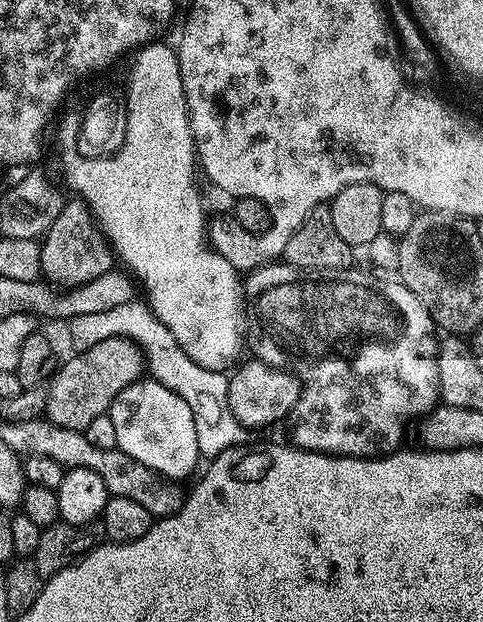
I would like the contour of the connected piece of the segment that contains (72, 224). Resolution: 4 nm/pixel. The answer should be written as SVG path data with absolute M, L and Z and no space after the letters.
M81 199L66 200L63 211L59 211L59 219L51 223L41 241L41 271L44 280L58 287L82 285L95 279L95 275L103 275L114 265L115 254L96 222L93 210Z

